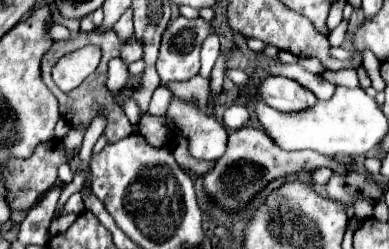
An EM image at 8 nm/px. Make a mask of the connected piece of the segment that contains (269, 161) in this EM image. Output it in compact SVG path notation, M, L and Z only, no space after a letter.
M244 126L244 128L230 132L228 150L216 164L218 166L214 166L214 170L204 176L204 188L210 194L210 198L214 198L226 210L242 208L258 190L262 190L270 180L278 176L288 176L288 174L294 176L308 168L318 168L318 166L330 166L335 174L342 174L346 171L345 166L330 158L324 158L322 154L316 154L312 150L286 152L280 146L276 146L262 128L254 128L254 126Z

